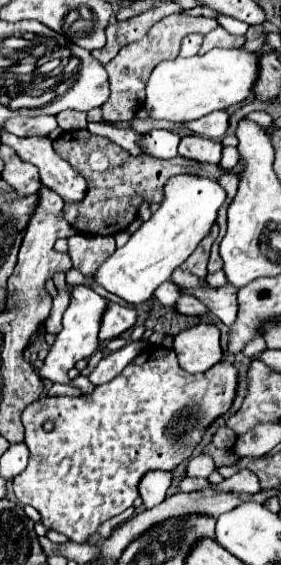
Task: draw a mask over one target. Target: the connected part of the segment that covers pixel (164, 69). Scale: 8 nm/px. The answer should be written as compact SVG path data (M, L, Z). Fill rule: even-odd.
M212 49L206 55L194 55L194 57L176 57L172 61L164 61L160 63L150 79L148 79L148 87L146 87L146 107L150 109L152 119L168 119L168 121L194 121L200 119L212 111L218 109L228 109L230 105L236 103L244 103L256 81L258 81L258 73L260 73L260 55L246 51L246 49Z

